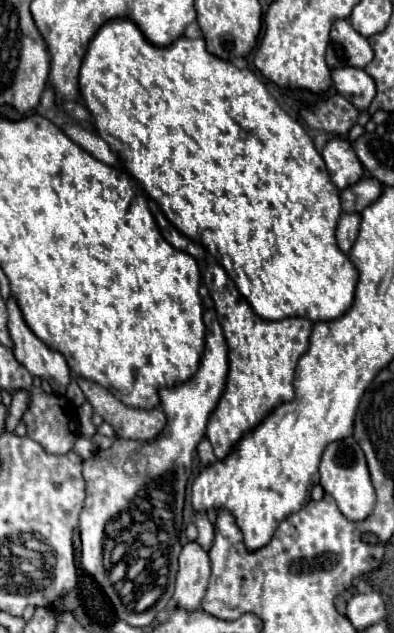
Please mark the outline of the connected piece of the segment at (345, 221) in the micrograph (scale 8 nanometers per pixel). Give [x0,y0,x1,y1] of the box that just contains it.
[336,214,360,252]

